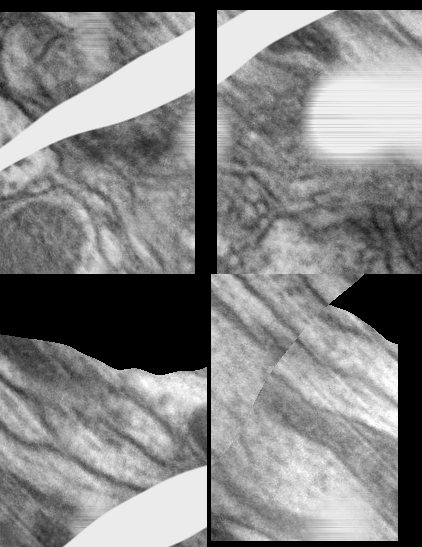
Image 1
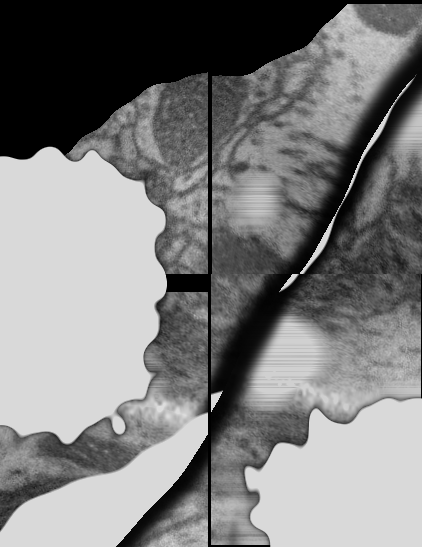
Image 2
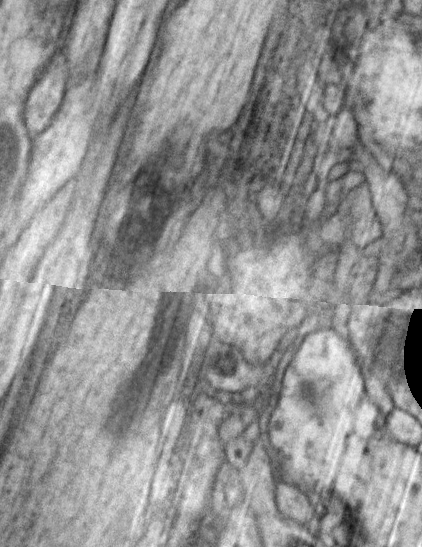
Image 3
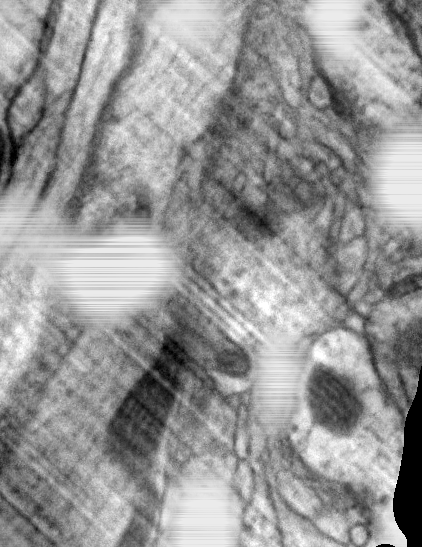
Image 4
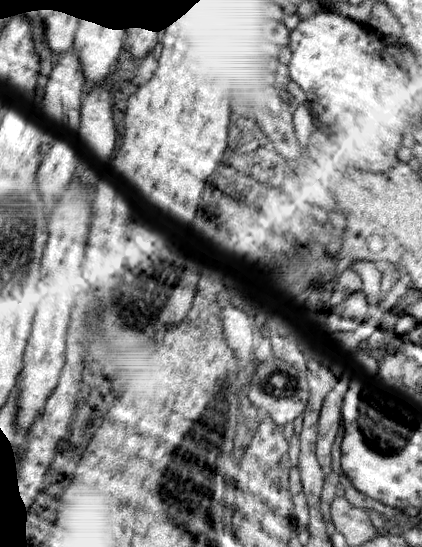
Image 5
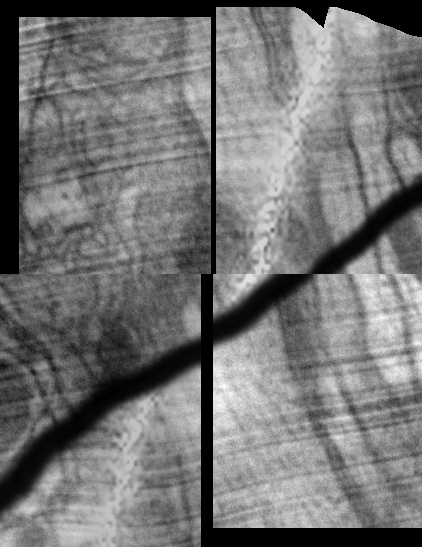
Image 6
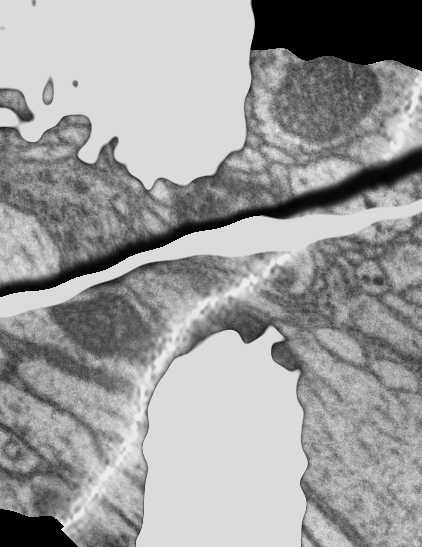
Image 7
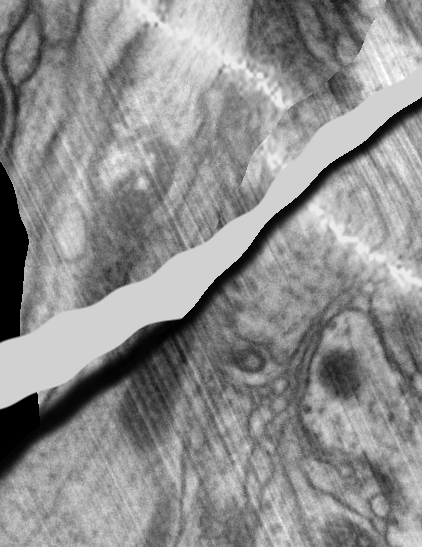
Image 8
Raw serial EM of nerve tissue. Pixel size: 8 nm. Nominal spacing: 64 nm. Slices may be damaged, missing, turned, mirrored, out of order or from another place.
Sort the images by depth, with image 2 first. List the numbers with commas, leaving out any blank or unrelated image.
2, 6, 1, 7, 3, 8, 4, 5

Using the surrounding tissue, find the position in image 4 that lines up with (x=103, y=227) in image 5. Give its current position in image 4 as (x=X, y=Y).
(x=58, y=180)

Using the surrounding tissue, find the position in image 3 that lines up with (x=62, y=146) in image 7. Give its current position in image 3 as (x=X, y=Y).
(x=328, y=114)

